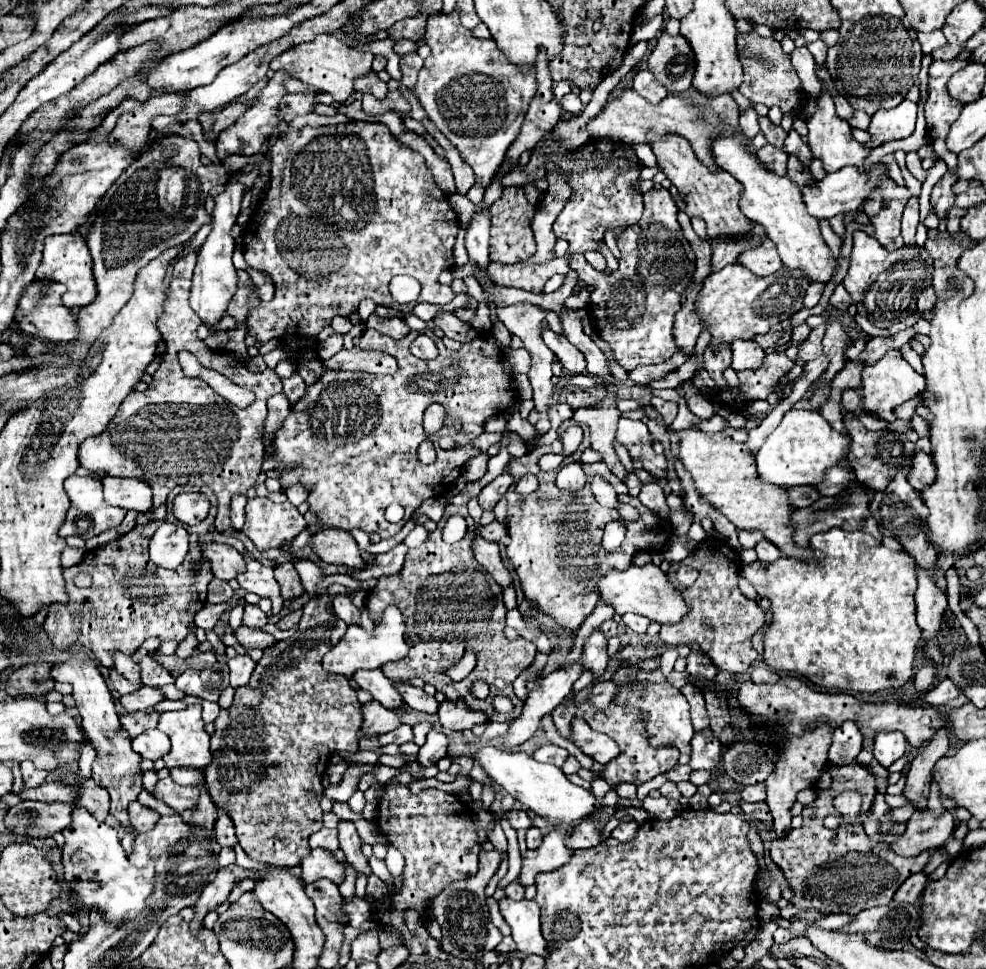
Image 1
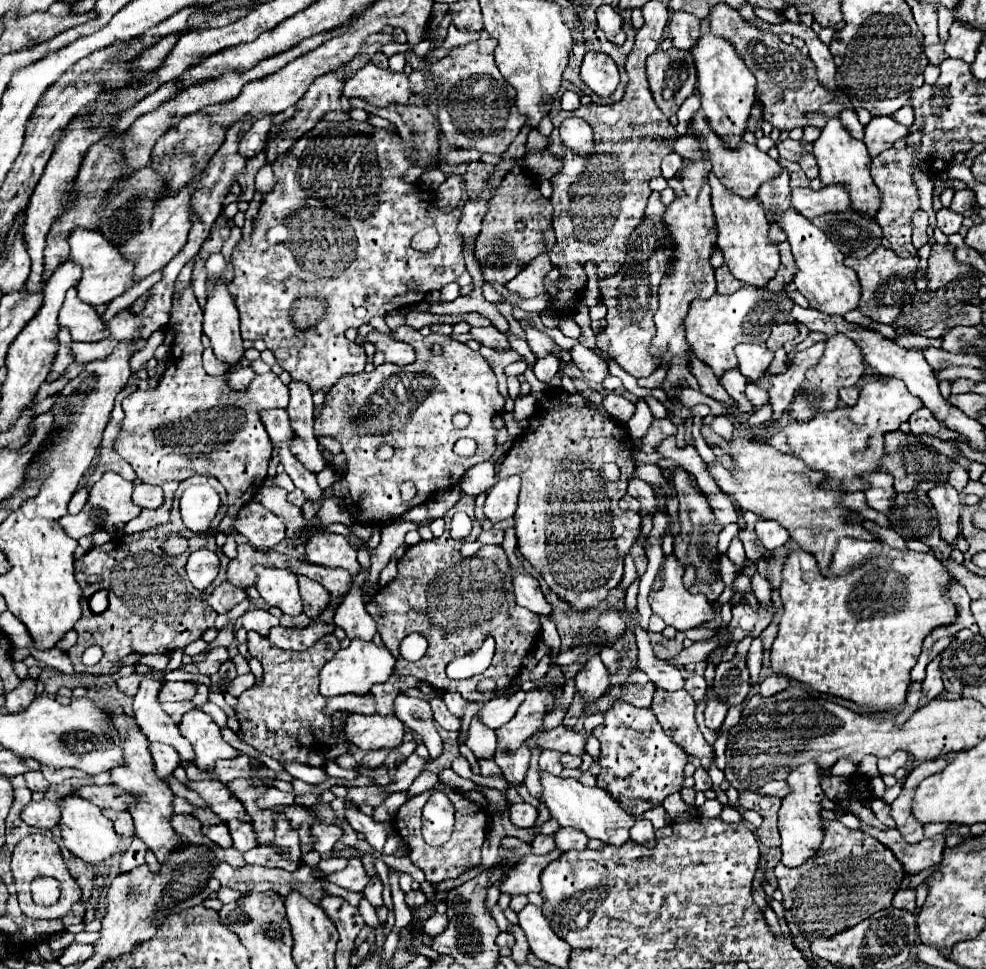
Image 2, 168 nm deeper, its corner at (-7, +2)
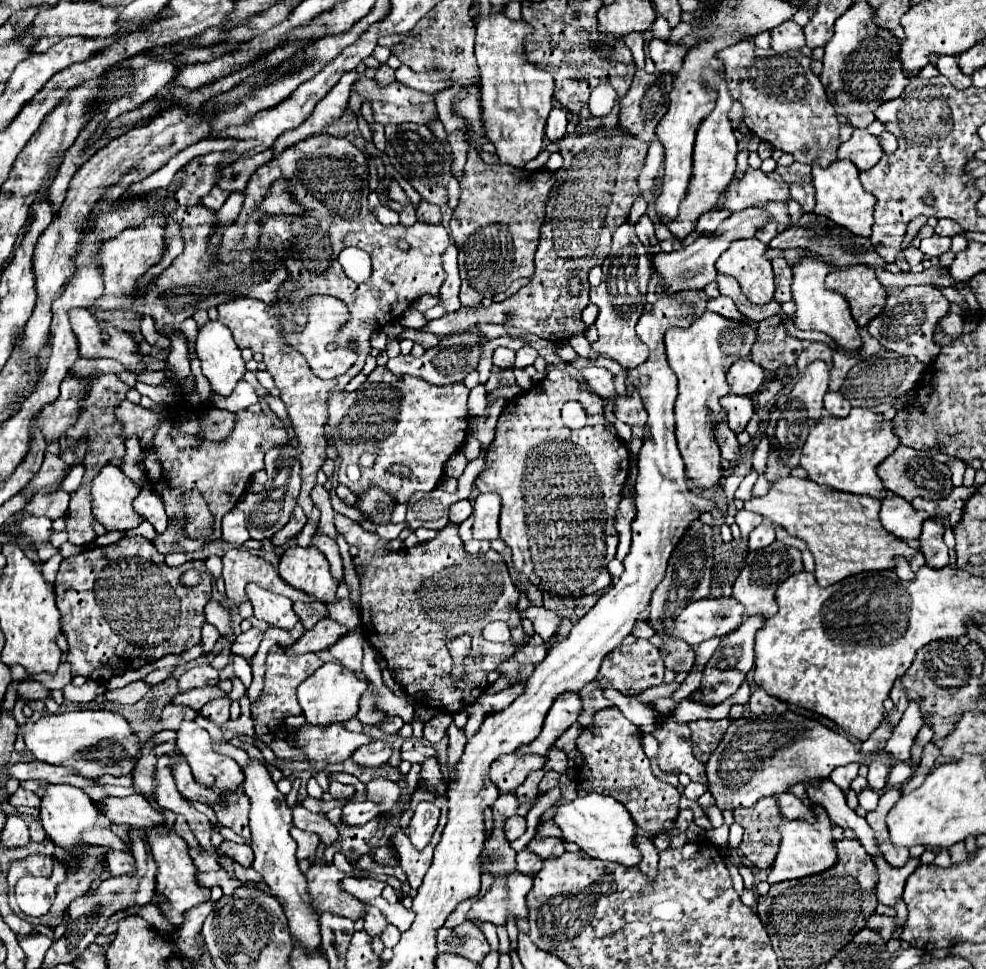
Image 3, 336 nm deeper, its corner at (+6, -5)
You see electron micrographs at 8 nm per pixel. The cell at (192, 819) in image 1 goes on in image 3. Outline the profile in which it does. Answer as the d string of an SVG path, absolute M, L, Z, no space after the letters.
M201 846L191 848L189 854L191 854L195 866L199 868L199 872L211 872L211 870L219 870L219 868L221 868L219 862L217 862L217 858L215 858L213 854L207 854Z

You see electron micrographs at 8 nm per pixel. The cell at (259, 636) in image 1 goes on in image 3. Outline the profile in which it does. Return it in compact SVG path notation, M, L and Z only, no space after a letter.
M323 618L311 630L307 630L293 646L289 646L285 650L289 656L305 654L305 652L321 652L321 650L331 648L347 632L349 632L349 628L345 624L339 624L331 618Z

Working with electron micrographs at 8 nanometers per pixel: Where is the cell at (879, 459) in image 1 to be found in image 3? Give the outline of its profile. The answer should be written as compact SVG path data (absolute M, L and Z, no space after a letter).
M899 446L877 470L879 478L885 484L885 490L891 490L899 496L903 496L905 500L913 500L913 498L925 498L925 500L941 500L947 498L953 490L953 482L951 482L951 470L937 462L933 458L931 452L919 452L907 446Z

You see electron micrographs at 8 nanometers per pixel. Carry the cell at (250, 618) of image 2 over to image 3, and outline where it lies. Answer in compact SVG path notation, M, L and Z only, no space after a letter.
M251 628L247 632L241 632L237 636L231 652L237 654L237 656L243 656L247 662L251 662L251 658L255 656L255 652L257 652L257 648L261 644L261 638L263 638L263 634L257 628Z

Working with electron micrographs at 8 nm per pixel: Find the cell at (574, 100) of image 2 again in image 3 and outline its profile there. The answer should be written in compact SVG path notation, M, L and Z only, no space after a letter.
M553 108L553 110L551 110L551 116L549 116L549 120L547 120L547 130L545 130L547 138L549 138L551 142L561 140L561 138L565 136L565 128L567 128L567 110L563 110L563 108Z

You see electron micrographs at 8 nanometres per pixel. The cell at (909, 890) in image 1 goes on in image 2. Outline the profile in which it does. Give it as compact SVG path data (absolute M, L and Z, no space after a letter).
M900 889L896 895L894 895L894 901L892 901L894 907L898 909L906 909L906 911L914 911L916 909L916 889Z

